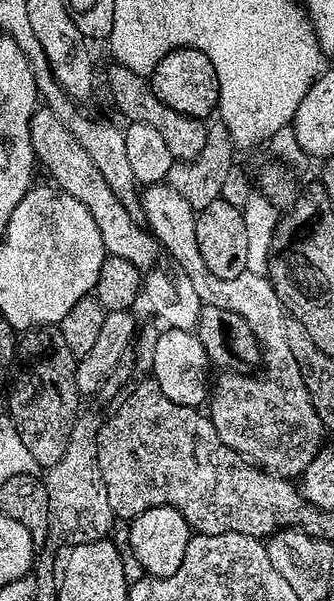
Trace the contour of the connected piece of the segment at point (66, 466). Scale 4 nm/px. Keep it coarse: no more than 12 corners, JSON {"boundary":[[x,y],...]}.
{"boundary":[[77,415],[45,472],[51,546],[100,541],[116,518],[99,465],[103,418]]}

